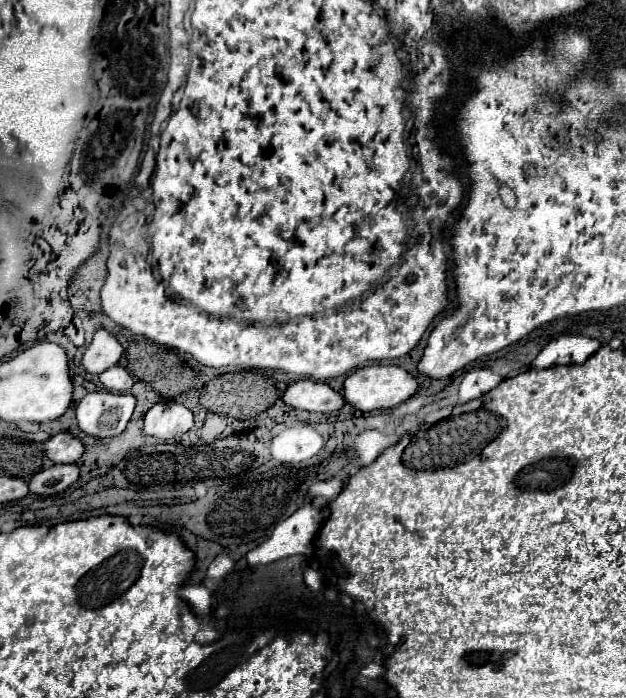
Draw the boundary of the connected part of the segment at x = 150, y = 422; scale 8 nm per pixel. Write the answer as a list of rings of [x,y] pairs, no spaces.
[[[167,399],[155,403],[143,417],[143,431],[157,439],[173,439],[187,433],[193,425],[193,413],[179,401]]]

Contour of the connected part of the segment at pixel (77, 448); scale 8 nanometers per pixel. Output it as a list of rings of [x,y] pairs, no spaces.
[[[59,433],[45,443],[45,453],[53,463],[59,463],[59,465],[77,463],[79,457],[83,455],[83,443],[69,433]]]

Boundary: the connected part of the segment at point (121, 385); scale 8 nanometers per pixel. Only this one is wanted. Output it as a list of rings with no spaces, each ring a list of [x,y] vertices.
[[[119,365],[115,367],[109,367],[105,369],[101,375],[99,375],[99,381],[109,389],[109,391],[129,391],[133,387],[133,377]]]

